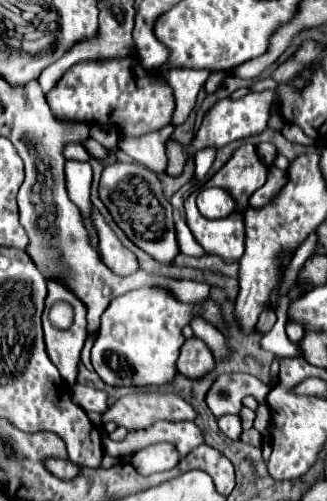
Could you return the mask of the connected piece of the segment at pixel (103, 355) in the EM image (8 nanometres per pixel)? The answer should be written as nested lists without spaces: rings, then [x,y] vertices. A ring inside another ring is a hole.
[[[142,287],[116,297],[104,311],[100,333],[94,341],[94,369],[100,379],[112,387],[160,387],[172,383],[176,359],[184,345],[182,329],[184,325],[190,325],[194,317],[208,319],[208,323],[226,335],[222,307],[212,297],[204,303],[188,305],[162,287]]]

